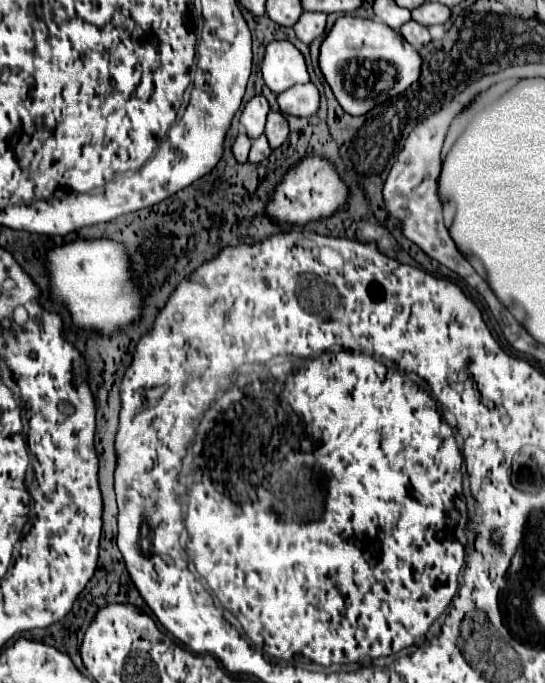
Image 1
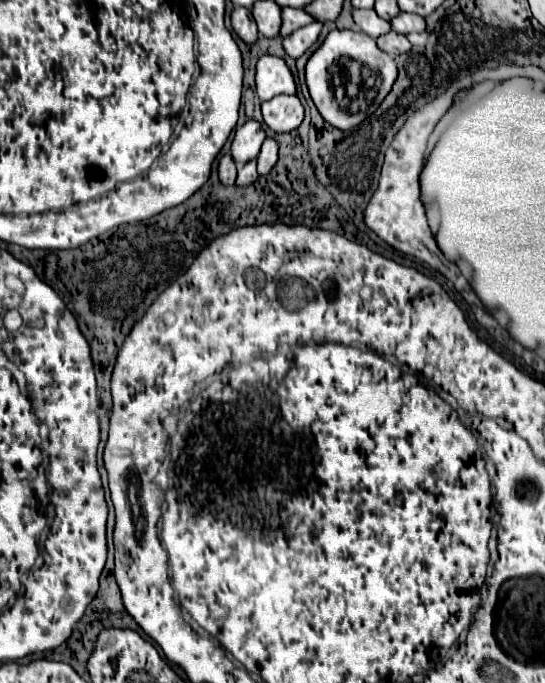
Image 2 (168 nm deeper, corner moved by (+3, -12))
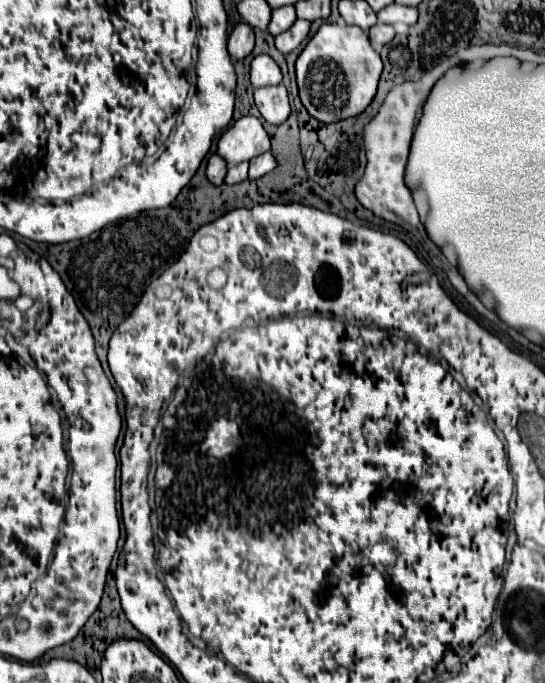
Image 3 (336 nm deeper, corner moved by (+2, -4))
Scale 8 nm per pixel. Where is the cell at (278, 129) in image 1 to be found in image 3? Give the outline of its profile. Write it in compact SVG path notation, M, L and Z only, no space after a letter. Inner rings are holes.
M265 152L249 162L249 178L261 178L261 176L269 174L275 166L277 166L275 156L271 152Z

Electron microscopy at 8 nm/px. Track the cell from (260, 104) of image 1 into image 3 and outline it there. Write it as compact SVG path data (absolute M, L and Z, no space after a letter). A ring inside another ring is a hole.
M255 116L239 118L217 142L217 154L227 160L229 166L251 160L269 150L269 134Z

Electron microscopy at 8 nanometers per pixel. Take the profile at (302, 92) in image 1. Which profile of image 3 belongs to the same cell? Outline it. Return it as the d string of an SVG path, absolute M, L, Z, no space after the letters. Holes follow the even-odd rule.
M283 84L257 88L255 90L255 106L269 124L283 124L291 114L289 94Z

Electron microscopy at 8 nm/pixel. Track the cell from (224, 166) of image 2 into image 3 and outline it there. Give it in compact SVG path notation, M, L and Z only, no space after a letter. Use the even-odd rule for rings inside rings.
M213 154L207 162L207 178L211 180L211 184L219 186L225 182L225 176L227 176L227 162L219 154Z

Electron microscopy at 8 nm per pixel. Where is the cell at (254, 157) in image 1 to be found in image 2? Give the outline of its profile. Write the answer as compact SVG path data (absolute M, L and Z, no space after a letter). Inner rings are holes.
M250 160L248 164L244 164L244 166L238 168L236 184L238 184L238 186L248 186L248 184L252 184L256 178L258 178L258 172L256 172L256 160Z

